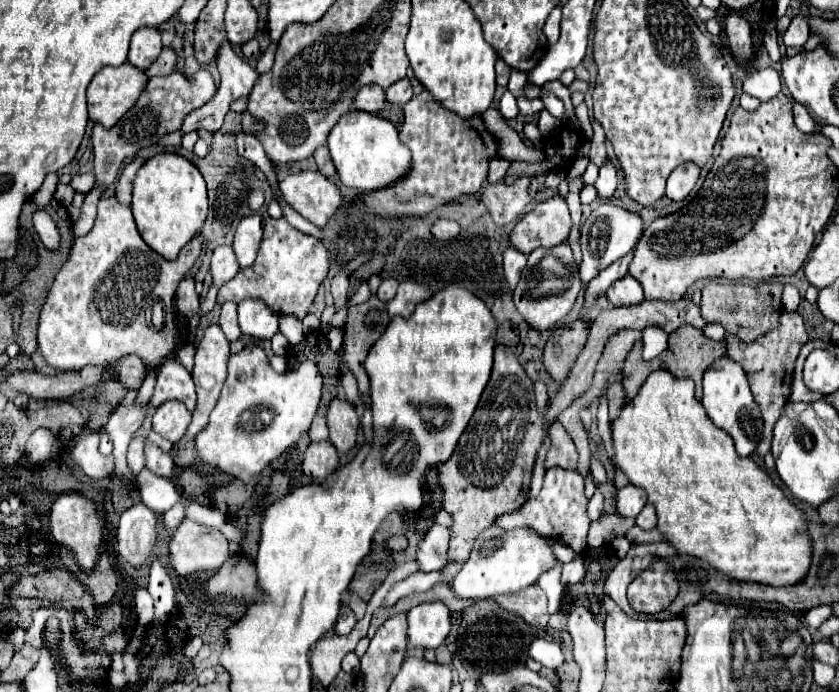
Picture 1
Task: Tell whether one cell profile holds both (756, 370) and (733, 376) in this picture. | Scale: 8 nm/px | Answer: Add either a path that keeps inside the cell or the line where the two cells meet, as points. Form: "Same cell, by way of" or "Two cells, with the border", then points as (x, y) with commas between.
Two cells, with the border (727, 356), (732, 358), (737, 364), (740, 364), (741, 368), (745, 371), (753, 398), (761, 409), (764, 430), (762, 440), (759, 442), (756, 452)

